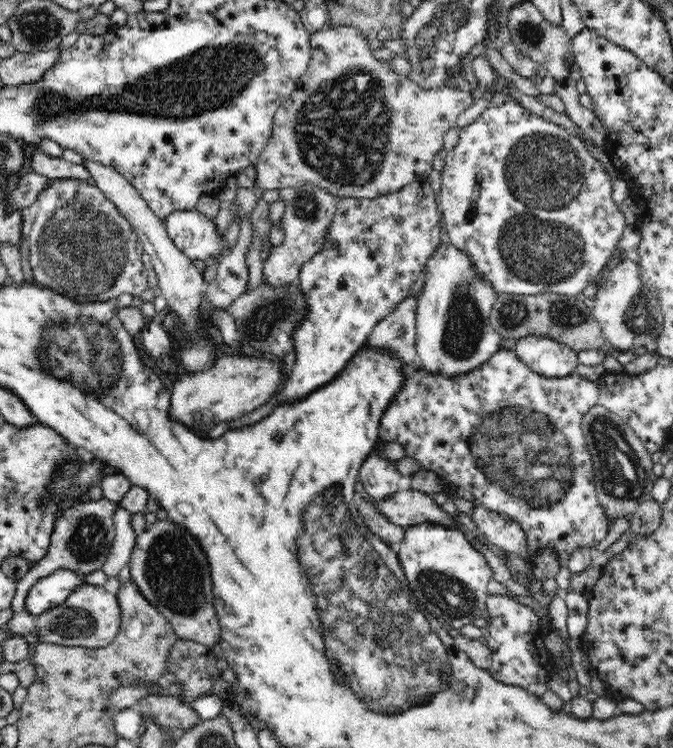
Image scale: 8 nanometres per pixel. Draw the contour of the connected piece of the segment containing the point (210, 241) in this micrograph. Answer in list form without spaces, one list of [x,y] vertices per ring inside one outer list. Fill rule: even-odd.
[[[195,208],[177,210],[164,220],[174,245],[192,261],[211,262],[230,252],[224,237],[217,233],[216,223]]]

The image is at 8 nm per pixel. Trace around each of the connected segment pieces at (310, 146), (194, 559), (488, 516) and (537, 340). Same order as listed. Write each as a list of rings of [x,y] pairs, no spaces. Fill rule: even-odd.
[[[332,25],[328,28],[317,30],[310,35],[311,59],[307,71],[299,78],[294,92],[284,100],[280,109],[276,112],[273,121],[273,133],[269,142],[258,158],[256,168],[256,188],[263,193],[266,190],[283,190],[289,187],[315,186],[330,192],[336,198],[356,197],[376,198],[386,194],[396,194],[400,188],[420,180],[432,166],[434,157],[443,149],[444,135],[457,124],[458,116],[470,108],[473,102],[471,93],[464,92],[454,87],[436,87],[424,89],[418,83],[412,82],[404,75],[398,75],[388,61],[382,61],[374,57],[372,48],[368,44],[365,34],[360,29],[352,26]]]
[[[158,519],[154,524],[147,525],[144,532],[136,535],[134,550],[129,560],[131,581],[138,591],[156,611],[166,618],[173,627],[177,639],[197,642],[204,646],[213,647],[220,643],[221,627],[214,607],[212,575],[206,553],[198,543],[196,536],[170,519]]]
[[[480,504],[475,505],[470,516],[490,544],[528,560],[527,538],[517,522],[506,520]]]
[[[525,336],[515,344],[515,353],[534,372],[548,378],[562,378],[576,372],[577,352],[548,337]]]

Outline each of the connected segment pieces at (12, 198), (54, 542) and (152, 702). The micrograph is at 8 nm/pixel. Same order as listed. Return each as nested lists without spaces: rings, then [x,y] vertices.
[[[27,173],[18,177],[20,177],[18,182],[12,183],[9,187],[10,194],[7,198],[7,202],[9,202],[7,210],[9,212],[30,206],[38,198],[38,194],[53,181],[36,173]]]
[[[102,498],[99,501],[76,503],[62,512],[62,515],[55,520],[46,556],[35,562],[34,566],[28,569],[24,578],[17,581],[17,590],[9,608],[14,613],[25,610],[26,595],[30,587],[39,578],[48,576],[60,568],[75,570],[84,576],[101,569],[115,537],[113,514],[116,507],[118,507],[117,503]]]
[[[150,694],[140,698],[136,705],[144,717],[151,718],[156,725],[162,727],[186,732],[202,722],[190,705],[182,703],[178,697],[172,695]]]

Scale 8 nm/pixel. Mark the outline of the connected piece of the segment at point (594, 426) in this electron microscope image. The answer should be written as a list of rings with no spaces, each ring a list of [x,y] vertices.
[[[592,406],[580,420],[581,429],[585,436],[585,443],[589,448],[593,460],[594,484],[598,500],[606,517],[612,520],[627,517],[646,501],[652,500],[652,489],[656,478],[652,468],[655,466],[652,455],[648,453],[642,440],[638,435],[620,418],[615,412],[604,408],[604,406]]]

